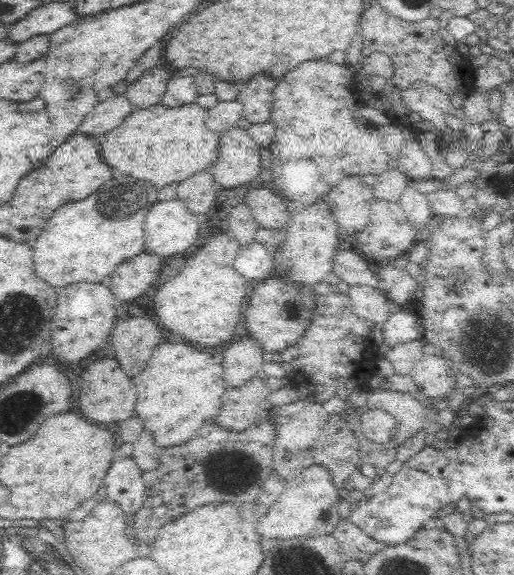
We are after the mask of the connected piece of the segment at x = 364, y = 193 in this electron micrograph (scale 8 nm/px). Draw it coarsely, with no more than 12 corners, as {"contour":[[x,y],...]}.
{"contour":[[363,175],[343,177],[329,191],[342,233],[368,224],[376,200]]}

